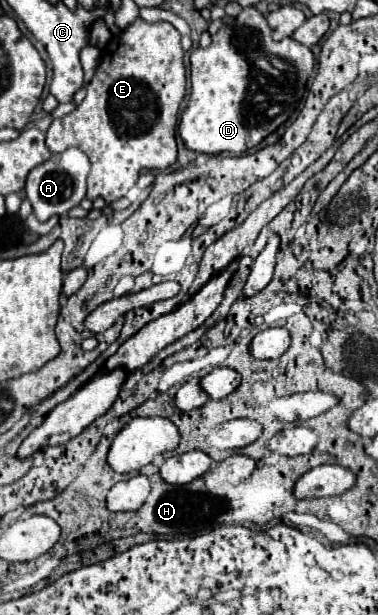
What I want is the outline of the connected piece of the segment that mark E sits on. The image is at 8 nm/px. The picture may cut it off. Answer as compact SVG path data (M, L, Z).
M136 18L124 32L112 36L112 40L108 42L108 46L102 50L102 62L100 62L100 66L96 68L96 74L94 74L94 78L92 78L90 84L88 84L88 94L86 94L86 98L84 98L70 114L66 114L64 118L58 118L58 120L54 120L54 122L50 124L50 128L48 128L48 132L46 132L46 146L48 146L54 154L60 154L60 152L64 152L64 150L70 148L70 146L76 146L76 148L80 148L82 152L88 154L92 168L90 168L90 174L88 174L88 194L86 194L86 196L88 196L90 200L102 198L106 204L110 204L110 202L114 202L114 200L126 196L126 192L136 184L136 180L138 180L138 176L140 176L142 170L164 170L164 168L172 166L172 164L176 162L176 156L178 156L178 148L176 148L178 108L180 108L180 102L182 102L182 98L184 98L184 94L186 94L186 70L184 70L182 58L184 58L184 50L182 50L182 46L180 46L180 34L178 34L178 30L176 30L170 22L152 22L152 24L148 24L148 22L144 22L142 18Z

